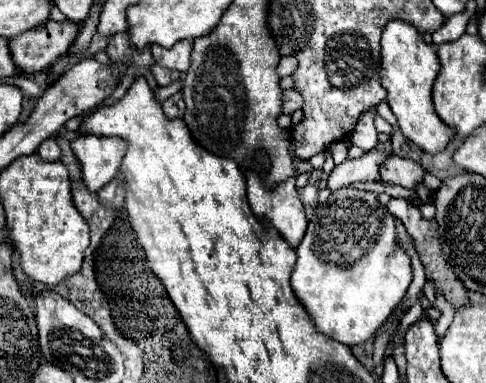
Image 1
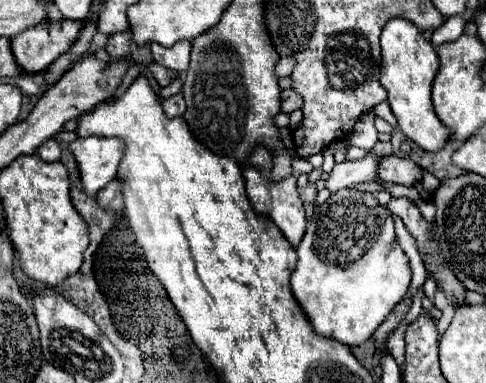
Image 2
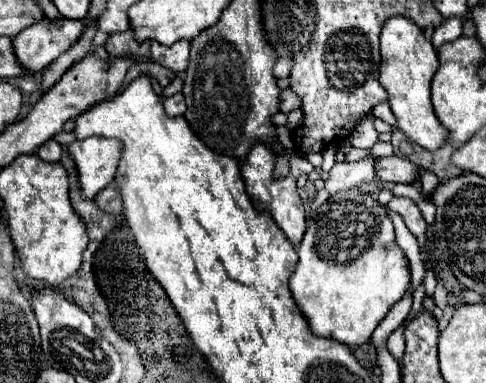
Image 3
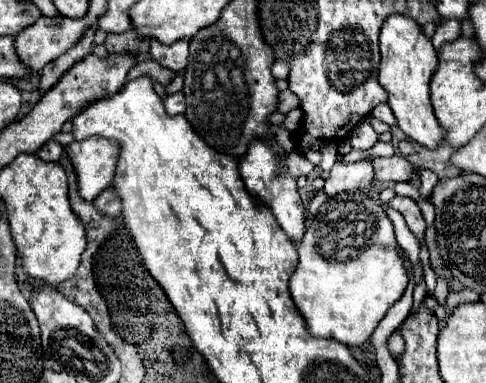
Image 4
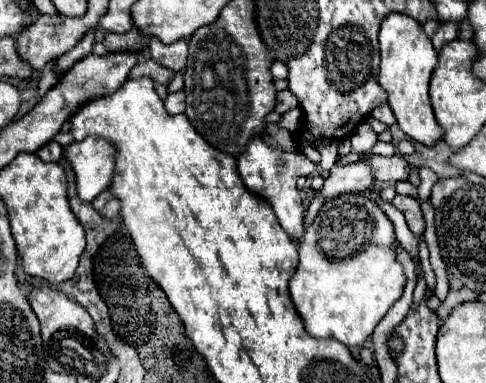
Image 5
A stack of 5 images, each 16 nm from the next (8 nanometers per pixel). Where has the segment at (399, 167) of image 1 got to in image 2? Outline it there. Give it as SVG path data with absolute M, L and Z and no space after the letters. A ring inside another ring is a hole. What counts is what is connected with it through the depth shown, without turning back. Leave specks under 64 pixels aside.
M388 156L382 160L380 168L380 182L388 184L402 184L402 186L414 186L416 182L422 180L422 168L414 164L410 158L400 158L400 156Z

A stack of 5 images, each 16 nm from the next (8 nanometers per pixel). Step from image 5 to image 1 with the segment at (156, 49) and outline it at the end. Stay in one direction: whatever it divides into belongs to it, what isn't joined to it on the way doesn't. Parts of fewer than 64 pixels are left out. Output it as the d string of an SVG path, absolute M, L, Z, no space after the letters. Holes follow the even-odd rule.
M184 40L174 44L170 50L168 48L158 48L156 44L152 46L152 56L156 64L170 68L170 70L180 70L186 72L190 68L190 52L192 52L192 42Z

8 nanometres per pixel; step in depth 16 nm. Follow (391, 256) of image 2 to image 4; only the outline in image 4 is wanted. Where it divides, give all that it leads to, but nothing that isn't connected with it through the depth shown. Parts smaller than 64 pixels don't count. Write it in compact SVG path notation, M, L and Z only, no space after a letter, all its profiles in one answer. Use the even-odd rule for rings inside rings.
M342 192L340 196L328 198L308 224L304 238L298 244L298 256L298 266L290 278L290 292L310 334L318 338L334 338L350 348L362 346L372 336L390 306L402 298L410 280L402 252L396 246L392 220L386 216L378 200L364 192Z

